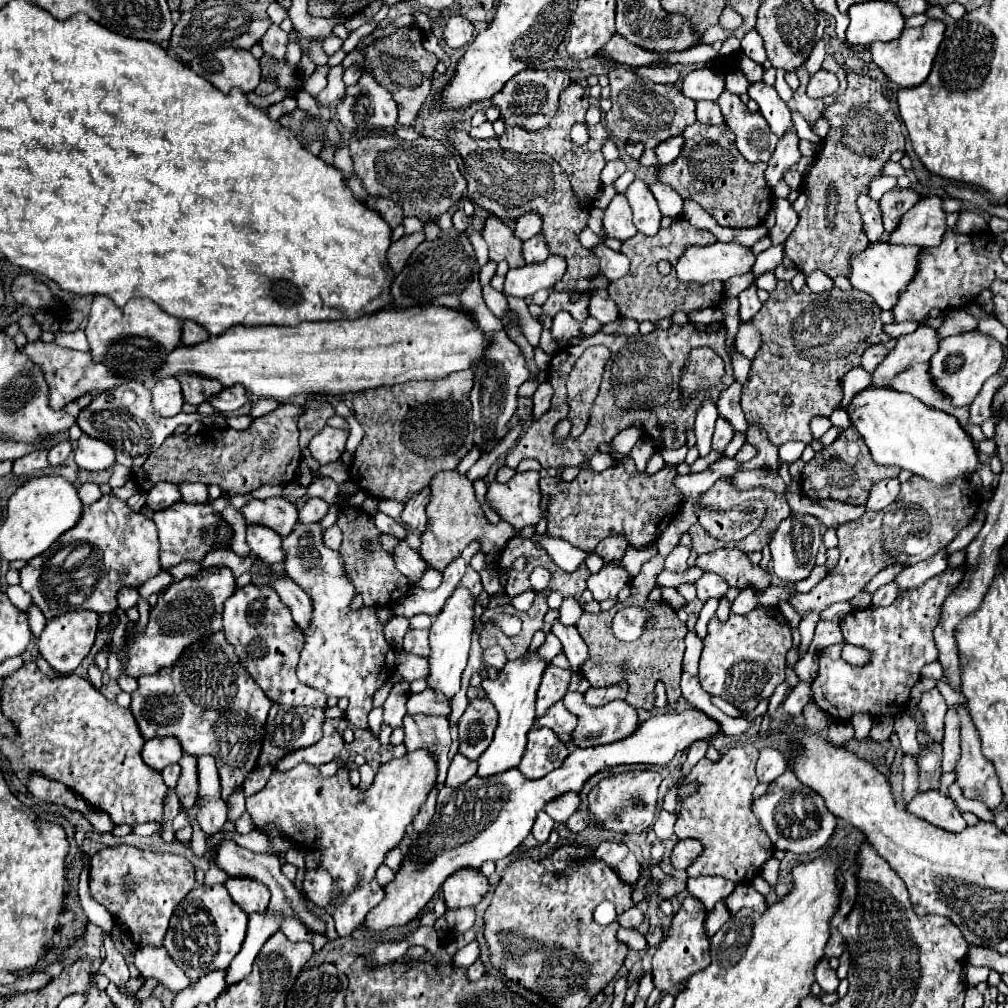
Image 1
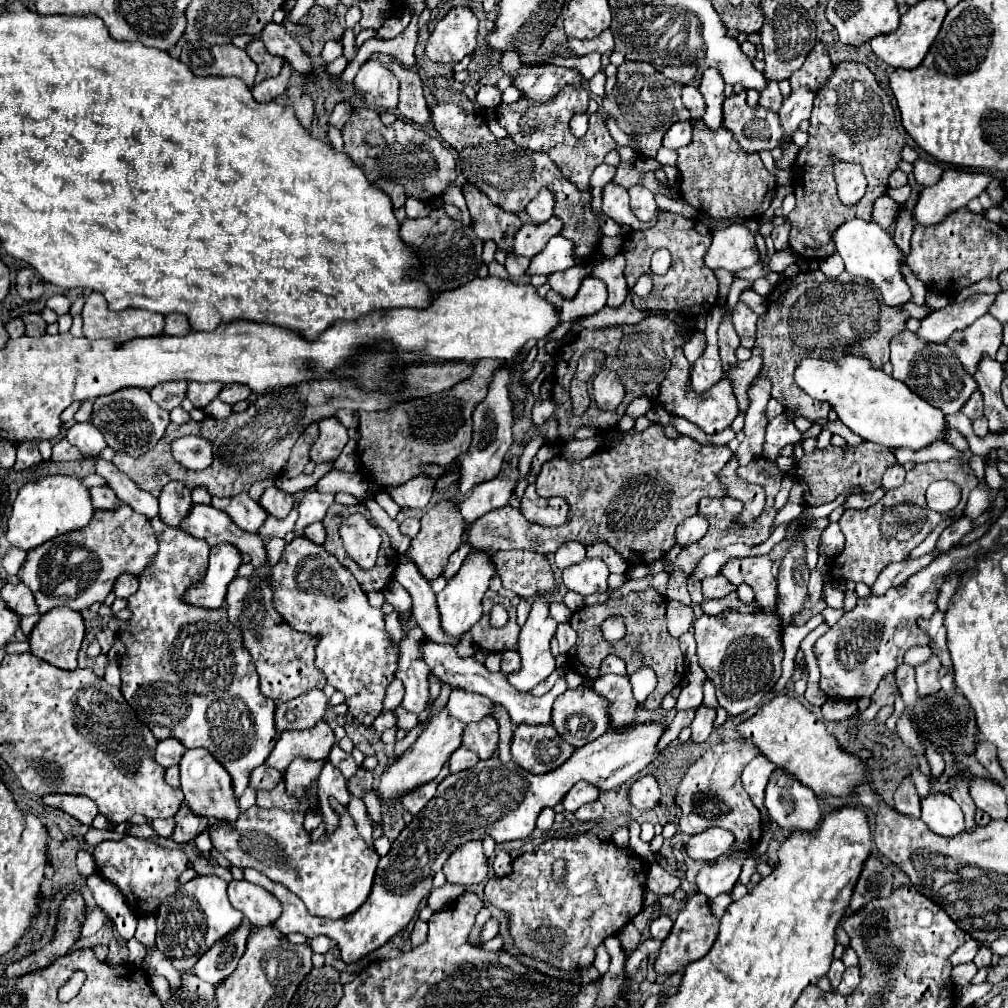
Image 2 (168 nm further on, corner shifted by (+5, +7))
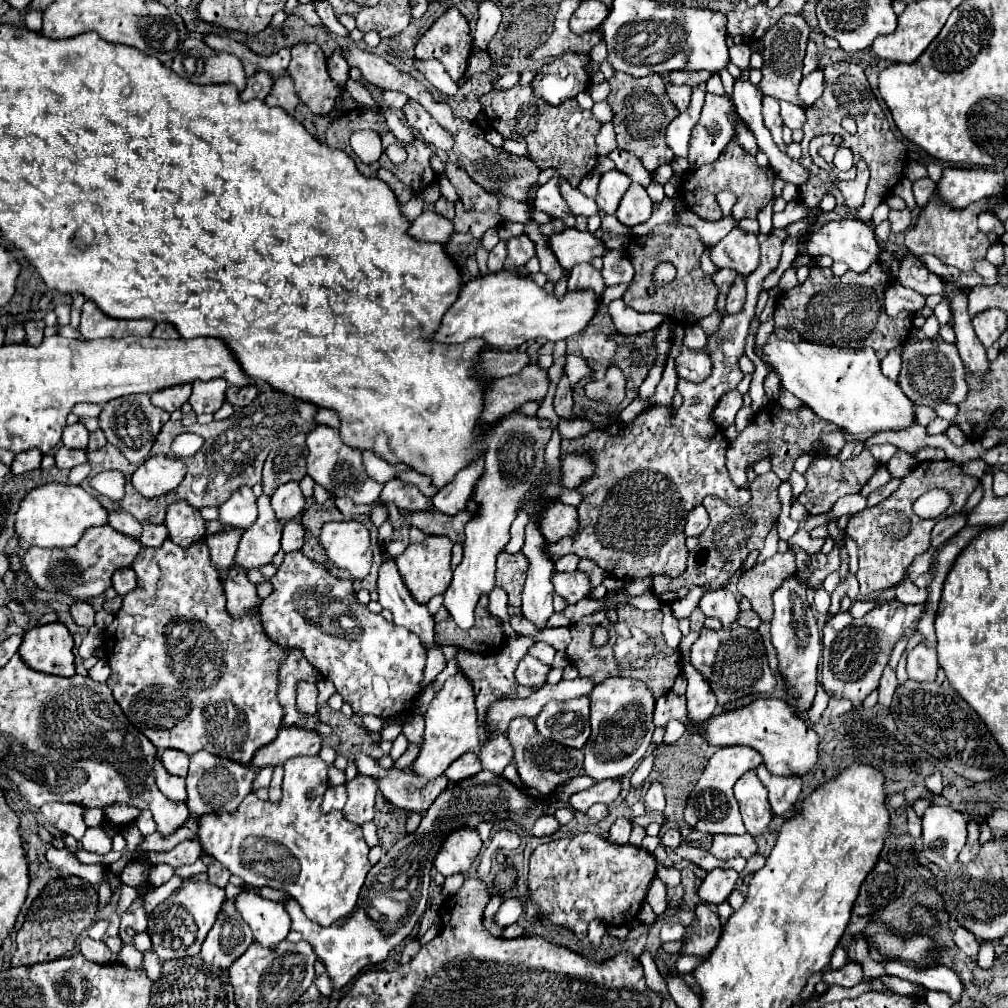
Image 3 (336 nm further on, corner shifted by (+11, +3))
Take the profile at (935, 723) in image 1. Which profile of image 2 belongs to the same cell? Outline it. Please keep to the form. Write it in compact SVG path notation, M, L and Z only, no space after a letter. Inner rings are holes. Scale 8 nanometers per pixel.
M931 656L925 664L917 666L915 668L915 676L917 676L917 690L919 690L919 696L925 698L925 696L931 696L931 694L937 694L941 688L939 688L939 672L941 668L941 662L937 656Z

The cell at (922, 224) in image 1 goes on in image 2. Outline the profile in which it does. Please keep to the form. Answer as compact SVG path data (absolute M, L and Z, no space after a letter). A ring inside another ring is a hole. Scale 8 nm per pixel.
M945 170L943 178L937 184L921 190L915 204L915 222L921 226L943 222L947 214L963 208L969 200L977 198L989 182L991 176L983 172Z

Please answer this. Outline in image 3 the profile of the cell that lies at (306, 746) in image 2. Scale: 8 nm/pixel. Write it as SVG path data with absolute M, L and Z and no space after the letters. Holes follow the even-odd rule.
M283 726L269 746L261 746L253 756L253 766L279 766L295 756L317 756L321 750L321 736L313 730L299 726Z

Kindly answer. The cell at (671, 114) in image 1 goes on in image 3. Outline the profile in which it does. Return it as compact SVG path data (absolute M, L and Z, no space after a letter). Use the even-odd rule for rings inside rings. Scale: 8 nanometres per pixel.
M615 72L609 78L611 94L607 98L611 110L613 110L613 126L617 134L619 148L633 152L641 158L647 172L655 172L661 164L669 164L675 154L665 144L665 130L671 120L677 118L679 110L665 98L665 82L659 74L649 74L643 78L635 78L631 74Z

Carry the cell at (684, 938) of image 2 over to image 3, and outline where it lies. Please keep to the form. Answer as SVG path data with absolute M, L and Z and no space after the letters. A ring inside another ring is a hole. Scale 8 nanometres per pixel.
M701 904L695 908L695 918L699 924L697 928L687 930L687 940L679 954L709 956L721 938L723 926L719 922L719 916L707 904Z

